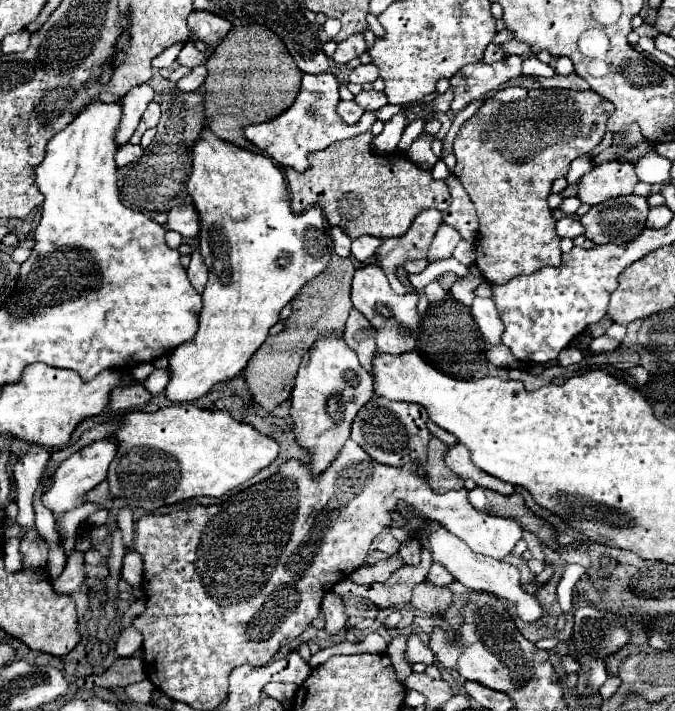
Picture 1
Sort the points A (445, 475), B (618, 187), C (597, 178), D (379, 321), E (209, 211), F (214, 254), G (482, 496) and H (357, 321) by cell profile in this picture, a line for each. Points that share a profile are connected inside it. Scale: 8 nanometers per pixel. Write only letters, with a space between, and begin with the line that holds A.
A
B C
D
E F
G
H

